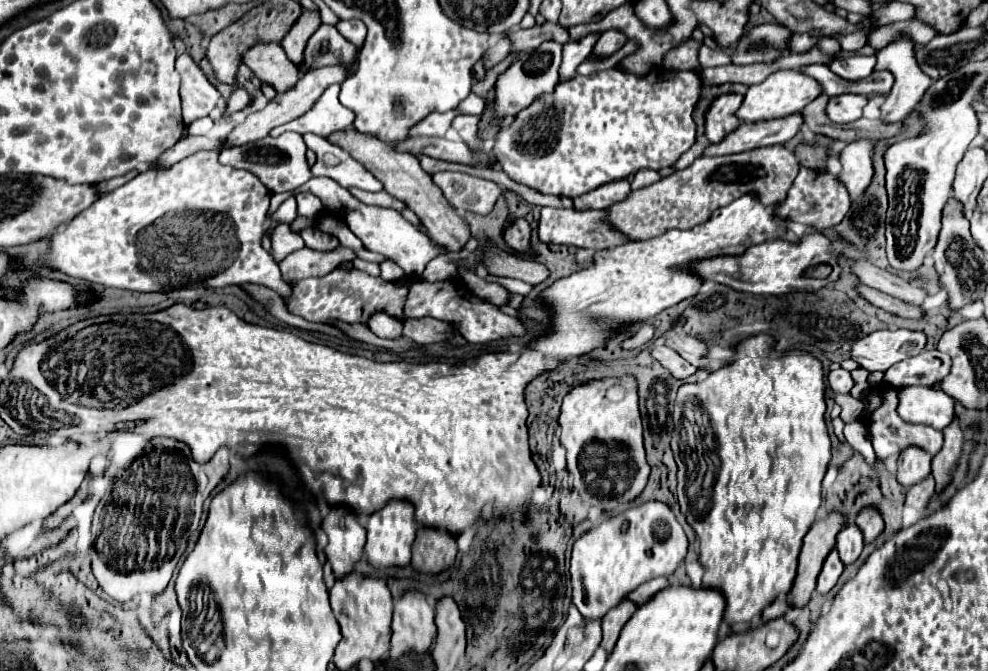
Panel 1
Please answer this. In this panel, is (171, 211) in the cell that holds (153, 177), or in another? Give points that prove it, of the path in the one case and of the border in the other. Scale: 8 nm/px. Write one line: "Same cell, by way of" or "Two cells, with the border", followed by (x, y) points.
Same cell, by way of (155, 200)

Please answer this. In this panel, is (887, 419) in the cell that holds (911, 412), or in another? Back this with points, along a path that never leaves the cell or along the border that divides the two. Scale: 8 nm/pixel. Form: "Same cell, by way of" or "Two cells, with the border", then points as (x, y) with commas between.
Two cells, with the border (898, 390), (897, 413), (899, 414), (899, 417), (903, 419), (903, 421), (906, 421), (907, 423), (928, 425), (929, 427), (941, 431)

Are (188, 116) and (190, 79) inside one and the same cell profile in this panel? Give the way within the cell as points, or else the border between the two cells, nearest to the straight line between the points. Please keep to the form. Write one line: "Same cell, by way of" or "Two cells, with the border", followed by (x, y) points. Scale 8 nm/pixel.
Same cell, by way of (189, 98)

